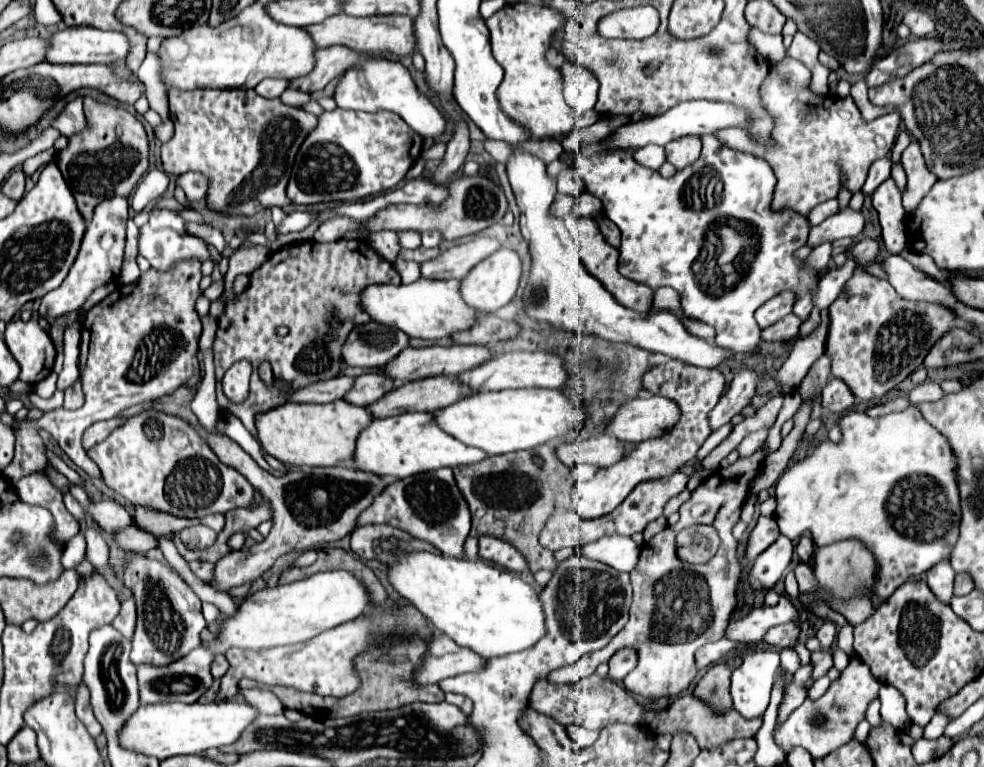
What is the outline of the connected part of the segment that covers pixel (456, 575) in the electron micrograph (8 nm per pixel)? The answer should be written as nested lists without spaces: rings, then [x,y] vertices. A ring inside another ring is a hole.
[[[400,552],[400,560],[390,568],[388,578],[398,594],[414,604],[436,630],[484,658],[528,650],[546,636],[540,592],[520,574],[480,560],[460,560],[430,552]]]

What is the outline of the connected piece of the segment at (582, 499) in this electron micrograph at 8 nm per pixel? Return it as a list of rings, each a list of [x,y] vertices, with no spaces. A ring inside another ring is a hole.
[[[666,362],[666,364],[654,366],[642,382],[644,382],[644,388],[650,390],[652,394],[674,400],[682,410],[680,420],[662,438],[644,440],[634,452],[630,452],[626,458],[622,458],[614,466],[600,468],[592,480],[578,482],[574,486],[572,510],[582,520],[594,520],[604,514],[610,514],[618,504],[622,504],[622,500],[634,490],[634,486],[644,480],[670,476],[688,460],[692,460],[696,452],[700,450],[700,446],[704,444],[704,440],[712,434],[706,416],[708,416],[708,410],[712,410],[718,404],[718,398],[724,392],[724,384],[726,384],[724,376],[718,370],[704,370],[704,368],[682,364],[682,362]]]

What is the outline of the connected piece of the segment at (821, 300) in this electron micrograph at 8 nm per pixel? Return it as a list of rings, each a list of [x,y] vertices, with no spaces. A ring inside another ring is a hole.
[[[848,258],[844,266],[832,268],[830,272],[826,272],[820,278],[818,290],[814,294],[814,307],[822,310],[826,306],[830,306],[838,298],[838,292],[842,292],[842,288],[846,286],[846,282],[850,280],[852,274],[854,274],[854,260],[852,258]]]

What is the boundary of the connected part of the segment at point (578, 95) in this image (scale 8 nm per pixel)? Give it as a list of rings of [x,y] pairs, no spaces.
[[[566,62],[560,70],[564,76],[564,98],[568,106],[576,114],[594,108],[598,92],[598,80],[594,78],[594,74],[588,68],[572,62]]]

